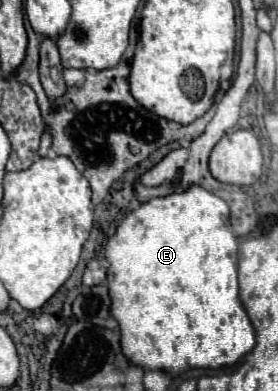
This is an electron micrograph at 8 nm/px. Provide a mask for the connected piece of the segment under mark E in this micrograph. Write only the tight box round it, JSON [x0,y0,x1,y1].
[105,185,255,375]

